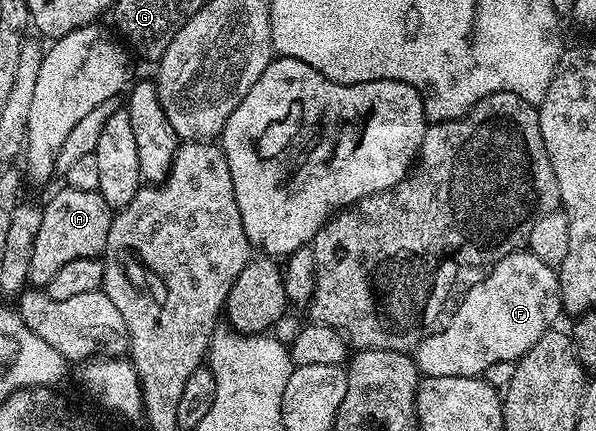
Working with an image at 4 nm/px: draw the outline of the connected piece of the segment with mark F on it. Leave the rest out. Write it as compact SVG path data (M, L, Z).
M529 251L500 259L488 276L467 290L450 322L427 335L412 351L422 377L482 377L492 363L516 363L540 335L555 328L554 320L564 313L555 268Z

